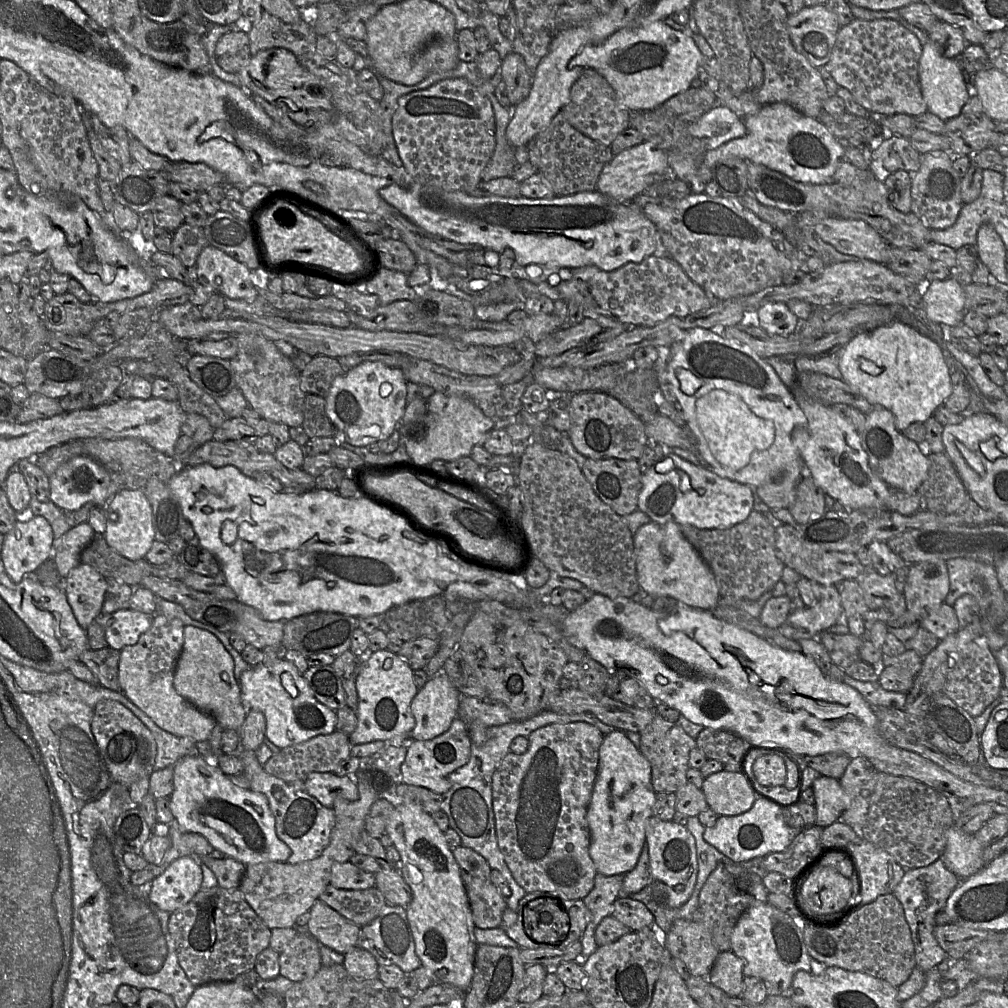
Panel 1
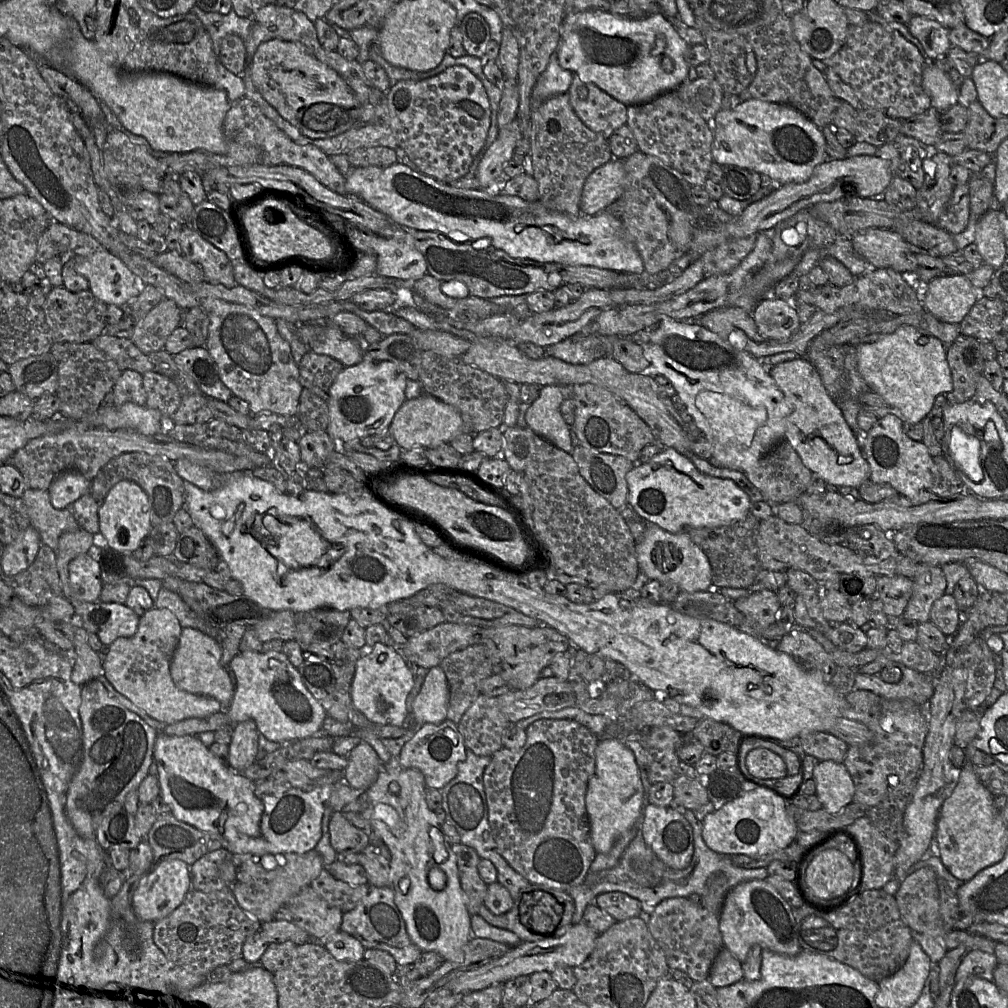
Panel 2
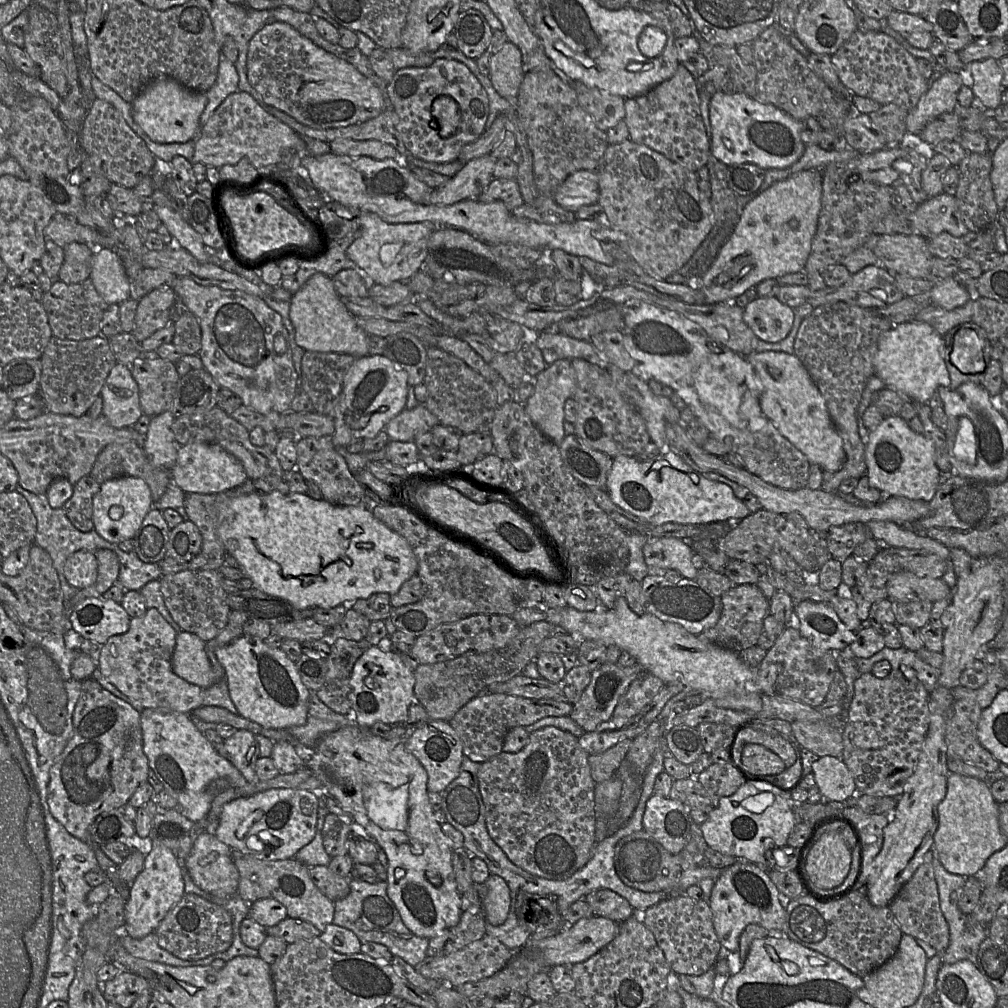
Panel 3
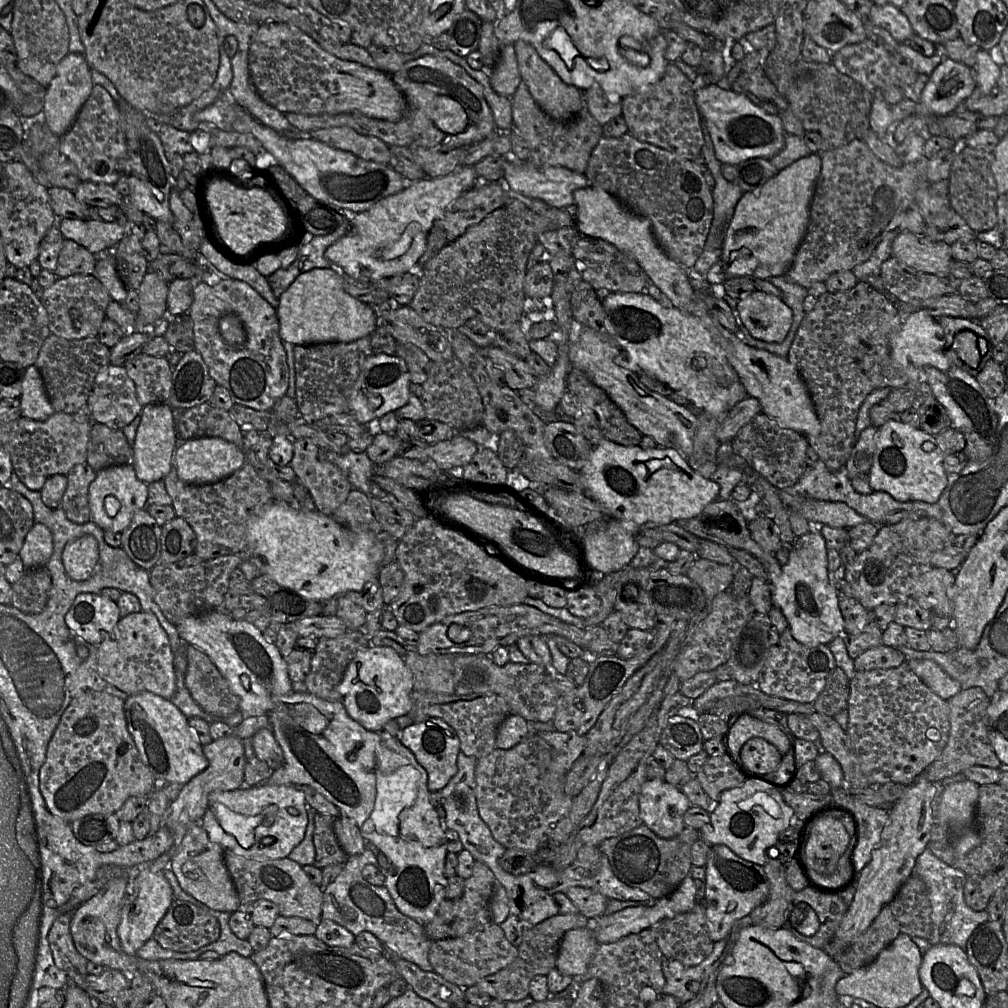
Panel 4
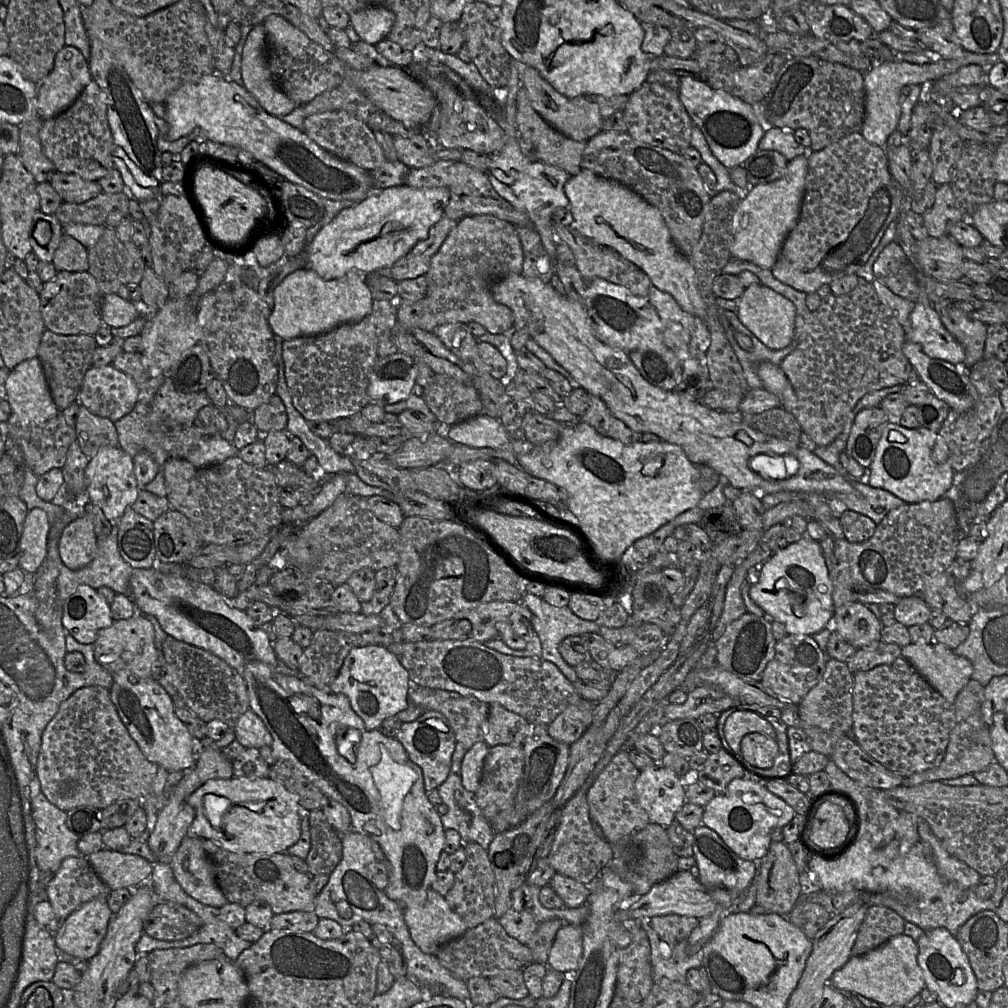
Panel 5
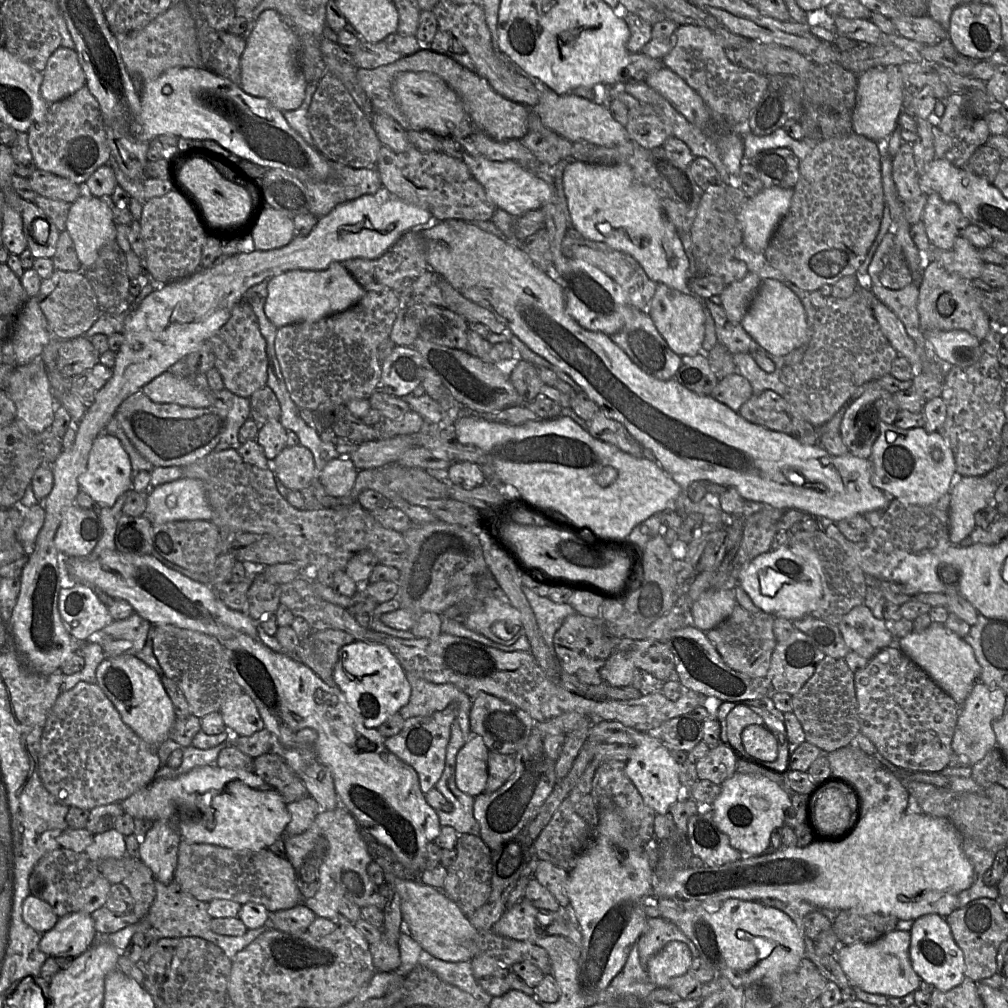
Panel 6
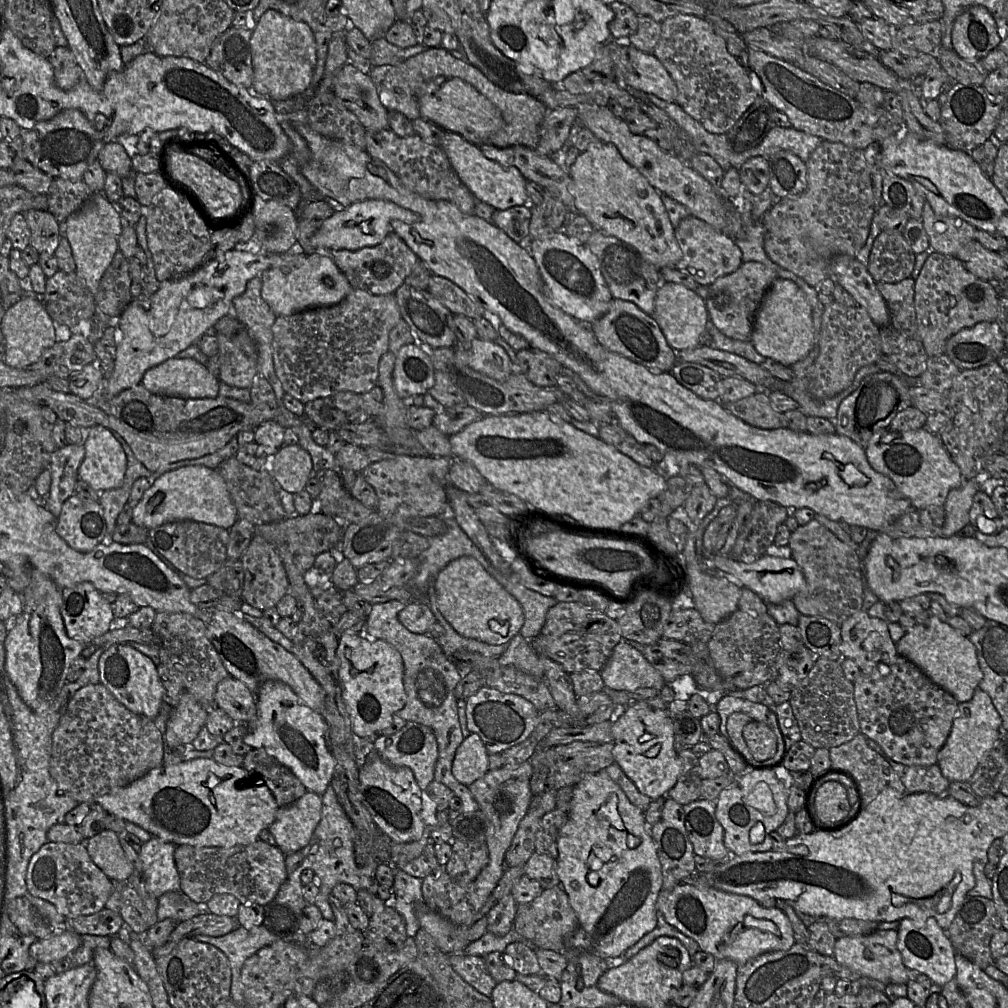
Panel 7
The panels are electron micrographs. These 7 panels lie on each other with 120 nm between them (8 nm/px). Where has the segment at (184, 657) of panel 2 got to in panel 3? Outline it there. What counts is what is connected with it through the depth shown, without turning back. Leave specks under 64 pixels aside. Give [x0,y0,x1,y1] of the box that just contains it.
[171,631,217,689]

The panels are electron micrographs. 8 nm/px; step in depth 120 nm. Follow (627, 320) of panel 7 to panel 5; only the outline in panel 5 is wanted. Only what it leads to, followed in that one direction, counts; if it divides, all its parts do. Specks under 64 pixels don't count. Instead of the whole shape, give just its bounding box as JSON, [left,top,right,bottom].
[628,350,682,391]

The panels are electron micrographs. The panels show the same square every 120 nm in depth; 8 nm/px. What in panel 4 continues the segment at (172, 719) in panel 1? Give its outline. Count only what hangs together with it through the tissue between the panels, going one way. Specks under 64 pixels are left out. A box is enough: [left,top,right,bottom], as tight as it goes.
[97,611,176,700]

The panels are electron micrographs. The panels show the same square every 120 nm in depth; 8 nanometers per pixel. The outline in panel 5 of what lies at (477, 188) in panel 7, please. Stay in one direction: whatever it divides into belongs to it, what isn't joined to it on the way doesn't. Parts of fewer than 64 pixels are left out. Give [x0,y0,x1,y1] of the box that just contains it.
[486,133,571,259]

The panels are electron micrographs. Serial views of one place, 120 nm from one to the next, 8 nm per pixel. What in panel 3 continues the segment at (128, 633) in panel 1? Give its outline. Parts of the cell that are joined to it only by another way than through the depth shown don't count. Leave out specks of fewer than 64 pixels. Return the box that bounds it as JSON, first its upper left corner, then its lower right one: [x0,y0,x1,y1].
[68,597,130,645]

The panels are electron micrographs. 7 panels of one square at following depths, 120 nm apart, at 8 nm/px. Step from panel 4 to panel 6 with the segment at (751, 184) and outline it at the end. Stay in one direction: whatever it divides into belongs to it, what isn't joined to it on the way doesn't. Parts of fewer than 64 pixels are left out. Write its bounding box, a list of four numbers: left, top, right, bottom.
[745,148,800,188]

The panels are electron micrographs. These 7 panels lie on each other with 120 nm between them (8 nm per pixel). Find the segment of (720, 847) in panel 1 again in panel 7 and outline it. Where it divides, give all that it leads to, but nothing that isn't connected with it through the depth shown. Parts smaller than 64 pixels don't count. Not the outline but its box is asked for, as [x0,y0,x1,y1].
[716,769,788,856]

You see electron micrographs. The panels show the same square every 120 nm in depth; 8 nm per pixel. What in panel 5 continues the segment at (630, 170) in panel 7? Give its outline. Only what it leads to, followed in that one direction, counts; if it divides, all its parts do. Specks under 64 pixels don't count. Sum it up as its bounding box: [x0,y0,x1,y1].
[564,169,707,322]

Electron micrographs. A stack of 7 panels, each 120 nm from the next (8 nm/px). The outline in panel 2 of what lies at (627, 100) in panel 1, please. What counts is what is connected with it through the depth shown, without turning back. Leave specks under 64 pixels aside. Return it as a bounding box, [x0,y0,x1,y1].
[556,10,691,106]

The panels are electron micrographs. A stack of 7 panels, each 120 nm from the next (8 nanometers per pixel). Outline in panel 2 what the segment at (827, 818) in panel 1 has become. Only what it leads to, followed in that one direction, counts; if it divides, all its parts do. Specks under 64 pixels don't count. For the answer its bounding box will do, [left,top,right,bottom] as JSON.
[812,761,855,814]

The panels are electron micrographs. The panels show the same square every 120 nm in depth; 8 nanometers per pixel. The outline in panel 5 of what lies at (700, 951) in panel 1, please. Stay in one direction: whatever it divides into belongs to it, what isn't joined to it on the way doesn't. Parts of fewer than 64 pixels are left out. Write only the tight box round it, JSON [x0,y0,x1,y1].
[648,914,699,947]

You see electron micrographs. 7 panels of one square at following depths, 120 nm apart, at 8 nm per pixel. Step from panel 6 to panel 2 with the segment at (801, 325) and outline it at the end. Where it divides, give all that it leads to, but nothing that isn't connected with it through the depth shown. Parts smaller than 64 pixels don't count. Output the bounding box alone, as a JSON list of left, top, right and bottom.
[751,296,800,342]

